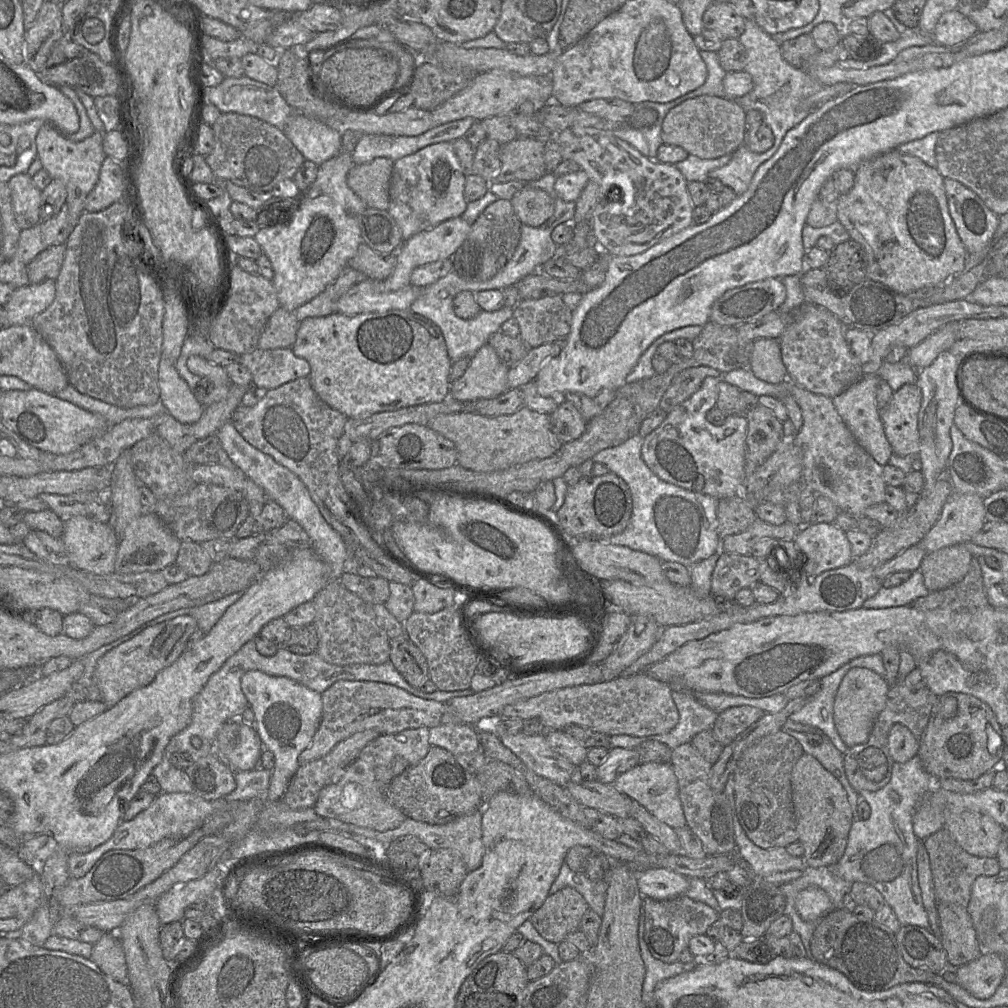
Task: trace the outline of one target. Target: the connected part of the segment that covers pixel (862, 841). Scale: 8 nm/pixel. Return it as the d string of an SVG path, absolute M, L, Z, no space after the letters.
M918 754L905 763L894 762L891 779L883 788L877 791L858 792L871 808L870 817L866 820L860 818L853 820L843 856L836 864L828 866L832 867L836 876L849 883L862 882L878 890L895 912L901 925L914 925L926 929L929 929L929 920L923 906L917 872L917 852L920 840L913 831L913 816L924 795L934 787L938 787L935 785L935 778L923 768Z

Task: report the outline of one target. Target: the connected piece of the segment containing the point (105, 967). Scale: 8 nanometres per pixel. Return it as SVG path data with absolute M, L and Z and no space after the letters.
M105 932L101 939L94 944L90 959L105 974L118 982L128 984L125 954L117 932Z

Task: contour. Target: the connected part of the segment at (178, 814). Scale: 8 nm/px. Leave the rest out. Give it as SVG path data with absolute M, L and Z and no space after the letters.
M190 792L161 793L146 810L130 821L121 821L111 838L87 853L70 853L69 876L80 878L86 875L95 863L108 851L115 849L135 850L149 847L165 838L184 837L201 826L215 810L213 801Z

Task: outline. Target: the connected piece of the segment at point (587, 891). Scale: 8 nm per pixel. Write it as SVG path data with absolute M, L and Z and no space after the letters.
M563 863L557 878L551 885L549 894L553 894L564 887L574 888L584 897L589 909L602 916L609 881L610 871L605 874L602 880L591 880L585 873L574 872L566 863Z

